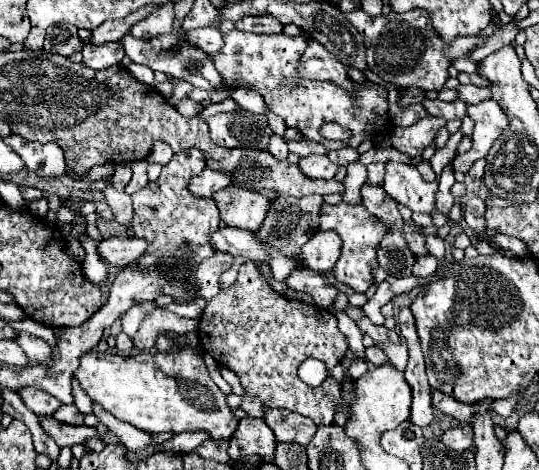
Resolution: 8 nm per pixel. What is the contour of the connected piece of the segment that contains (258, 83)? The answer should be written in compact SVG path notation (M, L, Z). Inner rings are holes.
M231 30L223 36L225 40L225 46L213 54L213 62L217 64L217 70L221 72L225 84L243 84L247 88L253 88L257 90L267 108L281 116L285 120L285 124L289 128L297 128L305 138L309 140L315 140L319 144L323 144L327 150L339 150L343 148L345 144L343 142L331 142L331 140L325 140L319 130L323 124L327 122L335 122L347 130L353 132L351 140L347 142L347 146L351 144L351 148L357 148L363 140L377 140L377 138L385 138L389 132L391 132L391 118L387 114L389 110L389 104L387 104L387 88L385 86L379 86L379 84L373 84L373 82L367 82L367 84L357 84L355 86L355 98L349 96L349 92L333 82L319 82L319 80L305 80L297 74L297 66L299 66L299 58L303 56L305 48L307 48L307 42L303 36L285 36L285 34L269 34L269 36L263 36L263 34L249 34L249 32L239 32L239 30Z

